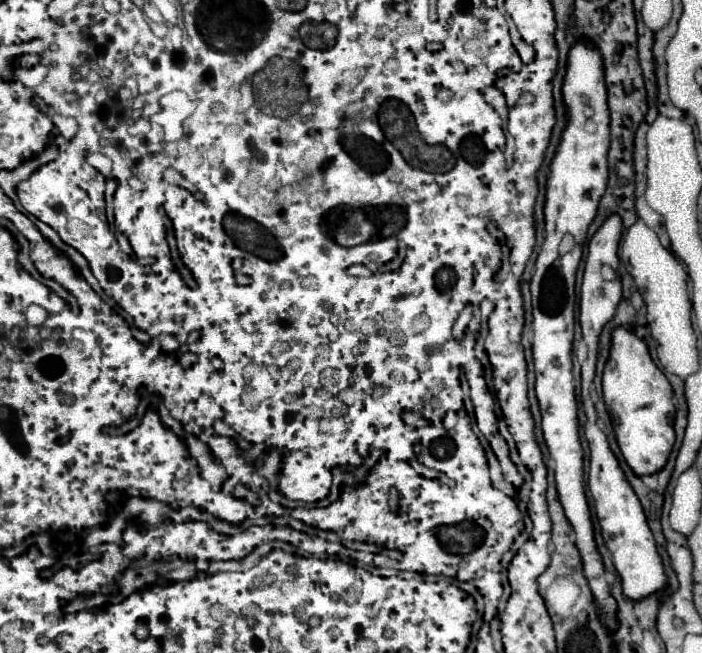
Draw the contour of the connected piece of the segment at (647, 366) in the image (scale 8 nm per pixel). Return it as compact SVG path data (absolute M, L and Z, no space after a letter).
M617 328L613 332L613 346L602 380L603 398L609 416L613 418L621 454L629 468L635 472L635 476L647 476L663 470L675 442L675 406L671 402L673 390L665 374L653 364L647 344L639 340L631 330Z

